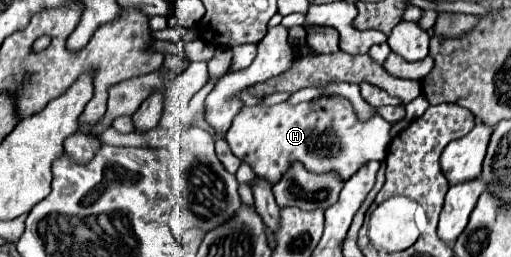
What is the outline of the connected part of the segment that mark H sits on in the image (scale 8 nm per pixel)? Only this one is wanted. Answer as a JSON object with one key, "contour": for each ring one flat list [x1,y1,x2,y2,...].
{"contour":[[343,96,319,98,317,102,301,102,301,104,275,104,275,106,255,106,241,108,241,112,233,118,233,124,225,136,231,152,245,164,253,168,253,172,265,178,269,184,277,184,285,170,293,162,301,162,305,170,313,174,333,172,341,180,349,180,363,164,377,160,381,162,387,156,387,148,391,142,391,124,383,120,379,114,373,114,369,120,359,120,353,110,343,112]]}

